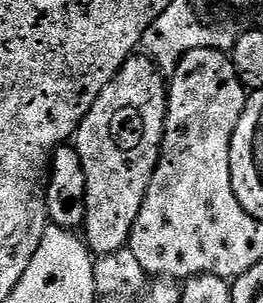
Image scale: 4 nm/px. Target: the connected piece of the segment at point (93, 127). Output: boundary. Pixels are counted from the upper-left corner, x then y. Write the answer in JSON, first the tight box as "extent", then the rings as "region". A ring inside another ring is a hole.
{"extent":[75,53,168,257],"region":[[[134,53],[121,66],[115,78],[106,85],[103,93],[99,93],[87,117],[83,117],[75,136],[75,146],[79,153],[79,161],[83,161],[83,173],[87,177],[83,238],[94,256],[108,257],[127,247],[129,234],[139,217],[143,197],[151,185],[151,177],[161,156],[161,143],[165,139],[165,116],[168,110],[166,76],[148,55]]]}

